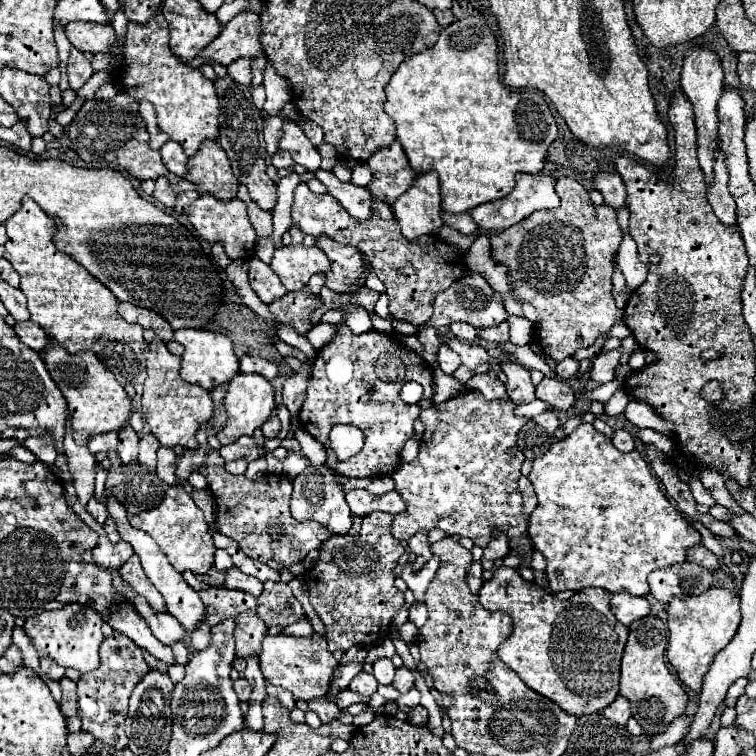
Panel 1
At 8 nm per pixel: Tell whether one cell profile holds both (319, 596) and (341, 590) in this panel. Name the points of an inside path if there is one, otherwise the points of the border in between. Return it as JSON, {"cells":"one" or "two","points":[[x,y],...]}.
{"cells":"one","points":[[330,589]]}

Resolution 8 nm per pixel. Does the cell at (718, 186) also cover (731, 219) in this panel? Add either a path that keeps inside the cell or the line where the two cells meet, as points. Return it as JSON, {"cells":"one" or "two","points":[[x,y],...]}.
{"cells":"one","points":[[731,203]]}

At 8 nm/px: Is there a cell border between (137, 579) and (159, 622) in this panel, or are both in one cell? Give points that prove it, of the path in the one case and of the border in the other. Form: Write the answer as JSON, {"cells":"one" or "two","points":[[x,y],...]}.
{"cells":"two","points":[[119,570],[123,581],[131,585],[139,595],[142,595],[157,613],[166,612]]}

